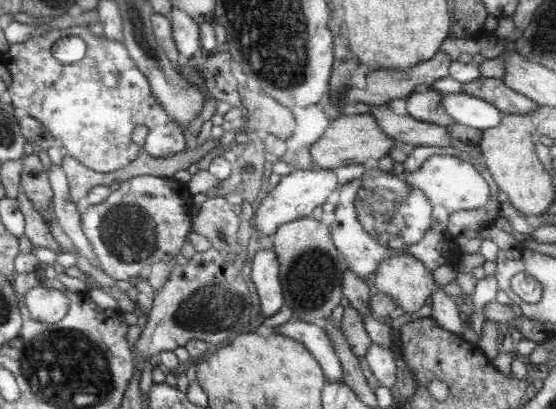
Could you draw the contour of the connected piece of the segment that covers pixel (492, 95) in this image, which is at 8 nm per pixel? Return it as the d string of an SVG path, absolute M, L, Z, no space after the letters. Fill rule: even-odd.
M477 77L471 83L461 84L463 93L477 96L499 108L503 115L524 115L537 109L538 103L509 89L502 78Z

